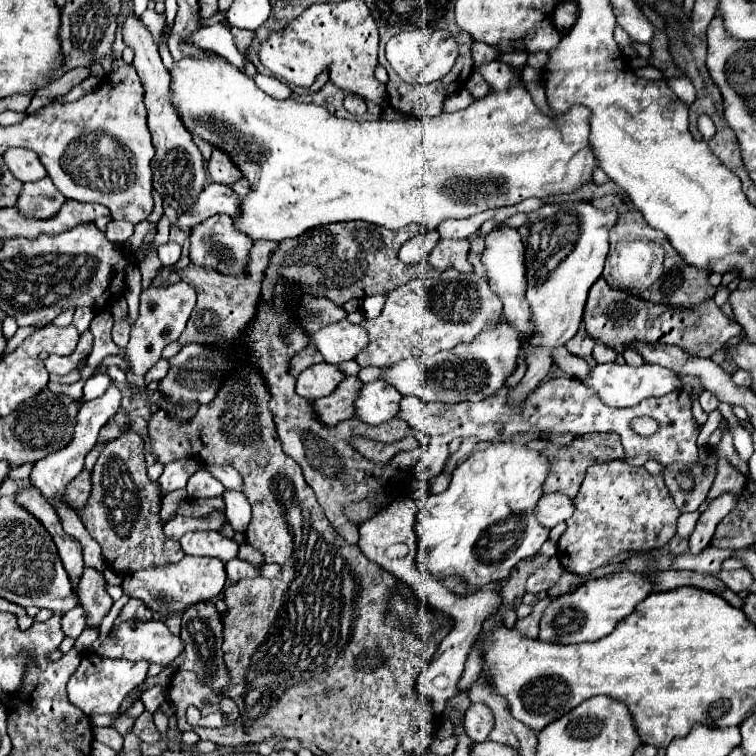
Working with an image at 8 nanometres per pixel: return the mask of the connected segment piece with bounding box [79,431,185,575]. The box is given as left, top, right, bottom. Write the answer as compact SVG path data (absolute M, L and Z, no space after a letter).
M125 431L99 453L91 475L91 495L79 517L89 535L101 545L109 569L127 575L151 565L177 563L185 553L175 539L163 535L165 521L159 517L163 493L159 481L147 477L145 443L135 431Z

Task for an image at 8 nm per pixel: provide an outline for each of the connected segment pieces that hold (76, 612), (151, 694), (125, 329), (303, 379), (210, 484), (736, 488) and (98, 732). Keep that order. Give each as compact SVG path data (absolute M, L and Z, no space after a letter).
M75 607L73 611L65 613L61 617L61 629L67 637L77 639L81 635L81 631L85 629L85 611L83 611L83 607Z
M155 685L153 689L145 691L145 711L155 713L157 707L165 701L165 697L167 697L167 687L163 685Z
M125 315L123 321L115 321L115 323L113 323L111 335L113 335L113 341L115 341L117 347L125 347L125 343L129 341L129 329L131 329L129 315Z
M319 363L309 369L305 369L297 377L297 393L305 399L319 399L325 395L331 395L333 389L343 381L345 375L337 369L337 365L331 363Z
M197 471L189 481L187 481L187 495L189 497L217 497L223 495L225 487L207 471Z
M719 459L717 477L715 477L713 487L711 487L709 495L707 495L707 501L713 501L723 493L733 493L735 497L739 497L743 487L745 487L745 483L747 483L747 479L735 467L731 467L725 459Z
M113 726L95 727L93 729L94 740L110 746L116 753L123 748L123 737L118 735L118 731Z

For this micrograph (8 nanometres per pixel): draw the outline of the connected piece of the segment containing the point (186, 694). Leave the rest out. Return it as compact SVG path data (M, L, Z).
M177 671L171 679L171 687L169 687L169 699L177 709L177 731L189 731L193 729L187 721L185 721L185 711L189 705L199 707L203 703L203 699L217 699L213 689L207 689L207 685L203 685L197 675L193 675L192 671Z

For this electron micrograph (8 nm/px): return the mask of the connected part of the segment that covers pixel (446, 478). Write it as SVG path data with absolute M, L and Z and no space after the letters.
M443 470L437 477L430 480L432 494L440 494L449 487L451 476Z

